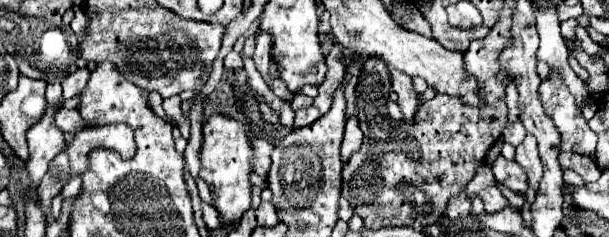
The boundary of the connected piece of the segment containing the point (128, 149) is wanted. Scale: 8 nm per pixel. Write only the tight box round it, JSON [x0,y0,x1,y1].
[65,123,137,177]

